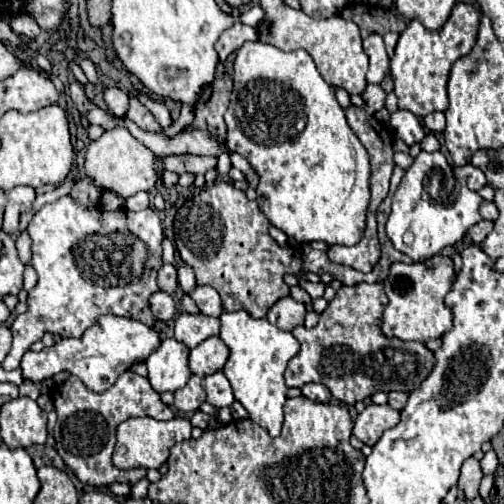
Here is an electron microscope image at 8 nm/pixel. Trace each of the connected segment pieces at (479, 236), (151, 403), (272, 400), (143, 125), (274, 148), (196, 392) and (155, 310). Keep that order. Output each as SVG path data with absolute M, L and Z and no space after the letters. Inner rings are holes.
M480 221L480 223L476 223L476 225L468 231L468 235L470 235L470 239L472 239L476 245L480 245L492 229L494 229L494 223L492 223L492 221Z
M134 371L122 373L118 381L106 391L106 393L90 393L78 377L70 375L62 385L58 385L52 391L54 409L58 415L56 427L54 427L54 441L56 451L64 459L66 467L74 471L74 475L88 485L94 487L106 487L110 483L130 483L134 485L142 477L146 477L144 469L118 469L112 465L110 457L114 451L114 429L118 421L126 421L130 417L152 417L152 419L172 419L174 413L168 405L160 401L160 395L150 387L146 377L136 375Z
M224 311L220 315L220 339L230 349L230 357L224 365L224 375L228 377L236 401L244 405L248 417L264 427L272 437L280 435L282 429L282 407L286 401L286 383L284 371L288 361L298 353L300 343L292 333L280 331L268 319L254 319L248 311Z
M130 97L130 105L128 105L128 111L126 111L126 117L130 121L134 121L140 129L144 131L152 131L152 133L160 133L160 125L158 121L152 117L152 113L138 101L138 97Z
M248 41L236 51L234 89L224 115L228 125L226 147L240 153L258 175L256 203L268 221L286 233L292 249L302 243L324 241L330 245L356 245L366 227L366 207L370 201L370 159L346 121L334 87L318 73L312 57L304 49L282 51L274 45Z
M192 375L190 381L174 393L174 397L176 397L174 405L180 411L186 411L186 413L188 411L198 411L198 407L206 401L206 393L202 389L202 379L198 375Z
M156 291L152 297L150 297L150 309L152 309L152 315L160 321L170 321L174 317L174 311L176 311L176 303L174 299L164 293L164 291Z

